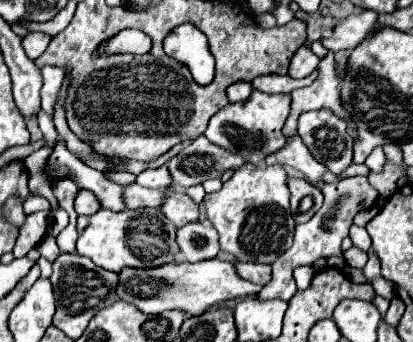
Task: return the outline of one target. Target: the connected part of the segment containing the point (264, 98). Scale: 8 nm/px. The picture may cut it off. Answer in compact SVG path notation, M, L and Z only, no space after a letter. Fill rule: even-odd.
M253 90L251 98L247 102L239 102L239 104L227 104L223 110L219 110L215 114L215 122L211 118L207 130L205 130L205 138L213 144L217 144L217 136L213 138L213 128L221 128L223 136L221 136L221 148L229 150L229 152L237 152L241 154L247 162L261 162L267 154L273 154L277 150L281 150L281 146L285 144L285 136L283 136L283 124L289 116L291 110L291 96L289 94L265 94L259 90Z

